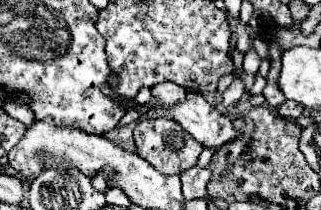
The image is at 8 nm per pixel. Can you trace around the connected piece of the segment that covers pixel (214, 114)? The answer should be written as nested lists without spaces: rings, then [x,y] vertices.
[[[188,92],[184,104],[160,110],[170,112],[170,116],[180,122],[182,128],[192,134],[192,138],[196,138],[204,148],[220,148],[240,136],[232,126],[232,120],[210,106],[198,92]]]

